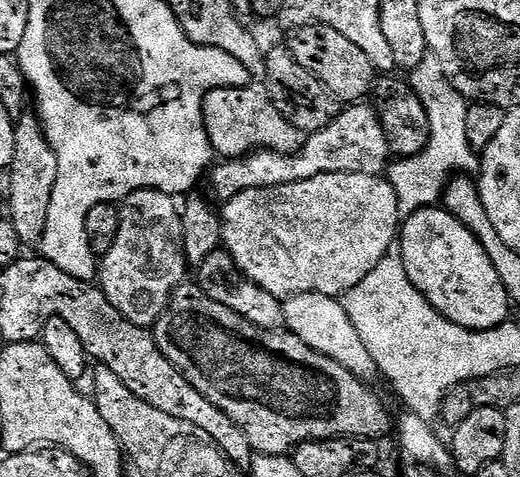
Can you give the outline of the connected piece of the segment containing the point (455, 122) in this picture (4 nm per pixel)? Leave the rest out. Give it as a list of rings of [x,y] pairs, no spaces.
[[[427,55],[421,66],[410,69],[411,89],[421,98],[425,114],[429,118],[431,137],[427,145],[416,156],[399,158],[388,167],[385,176],[391,181],[399,199],[399,215],[406,218],[417,210],[438,205],[447,189],[447,181],[456,174],[471,174],[478,169],[481,160],[465,138],[465,114],[468,101],[447,81],[445,70],[439,59]]]

